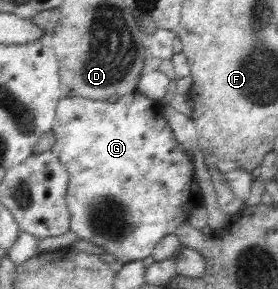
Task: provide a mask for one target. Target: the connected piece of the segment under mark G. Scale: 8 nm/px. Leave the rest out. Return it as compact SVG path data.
M137 91L125 94L114 103L110 103L107 100L99 101L84 97L62 97L56 107L56 116L52 127L56 140L52 150L66 167L67 172L69 172L67 208L71 213L70 230L77 235L79 240L85 240L103 247L107 254L114 255L121 264L152 256L155 247L159 245L159 241L163 237L167 237L167 235L175 234L177 226L188 220L191 212L202 203L200 190L196 185L193 160L191 160L191 156L183 150L182 145L176 140L173 130L163 117L162 108L163 106L159 101L143 96Z

